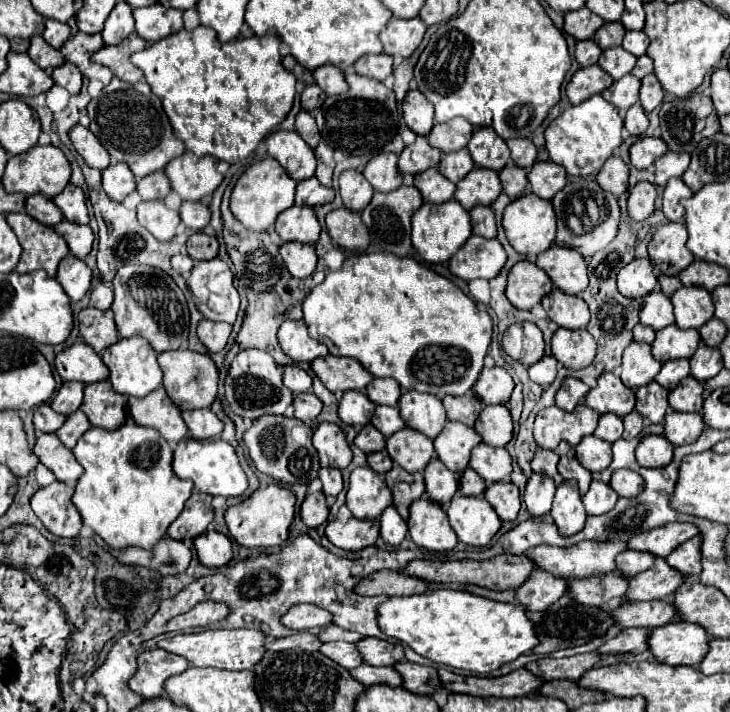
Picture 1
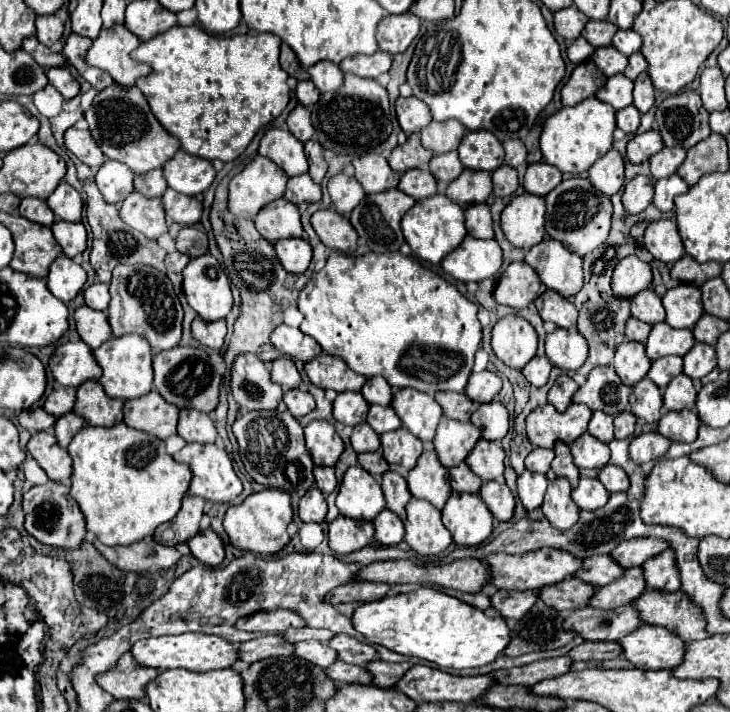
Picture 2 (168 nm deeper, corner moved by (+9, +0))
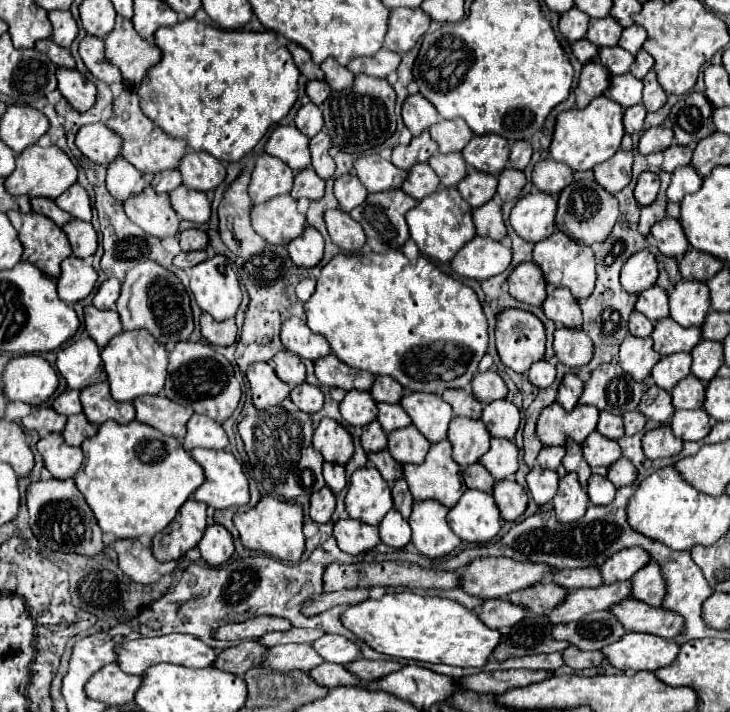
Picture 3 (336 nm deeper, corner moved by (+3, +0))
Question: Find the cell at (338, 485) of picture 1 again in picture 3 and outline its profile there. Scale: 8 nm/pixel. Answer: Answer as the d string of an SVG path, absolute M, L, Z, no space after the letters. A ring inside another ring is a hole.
M324 462L324 480L334 494L338 494L346 486L346 476L344 476L344 466L342 464L332 464Z

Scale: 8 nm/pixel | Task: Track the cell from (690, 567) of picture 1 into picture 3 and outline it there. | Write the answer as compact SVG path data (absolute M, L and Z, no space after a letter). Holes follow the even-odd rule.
M648 562L632 578L632 596L648 602L650 606L660 606L666 596L666 580L658 562Z

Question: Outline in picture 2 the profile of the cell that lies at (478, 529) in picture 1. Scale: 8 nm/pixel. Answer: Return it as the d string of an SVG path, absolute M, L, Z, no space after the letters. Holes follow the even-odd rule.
M454 492L442 508L442 524L458 546L482 544L494 530L494 518L478 494Z

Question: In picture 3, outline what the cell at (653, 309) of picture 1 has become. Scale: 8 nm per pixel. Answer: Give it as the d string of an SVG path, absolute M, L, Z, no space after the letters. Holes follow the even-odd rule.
M652 286L652 288L644 290L644 292L638 296L636 310L642 312L642 314L644 314L648 320L652 320L652 322L670 316L666 292L664 292L660 286Z

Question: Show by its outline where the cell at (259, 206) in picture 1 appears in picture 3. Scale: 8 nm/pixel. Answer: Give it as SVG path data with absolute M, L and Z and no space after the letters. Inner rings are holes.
M262 154L256 162L248 186L250 200L254 206L258 206L266 200L288 194L292 190L292 182L294 182L294 172L290 166L286 166L282 160L270 154Z

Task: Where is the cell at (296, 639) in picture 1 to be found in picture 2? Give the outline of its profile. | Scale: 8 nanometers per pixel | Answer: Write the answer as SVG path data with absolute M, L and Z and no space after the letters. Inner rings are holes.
M274 634L274 636L260 636L256 640L250 642L242 642L238 644L238 660L242 662L258 662L258 660L266 660L272 656L290 656L292 654L292 644L284 642L282 636Z

